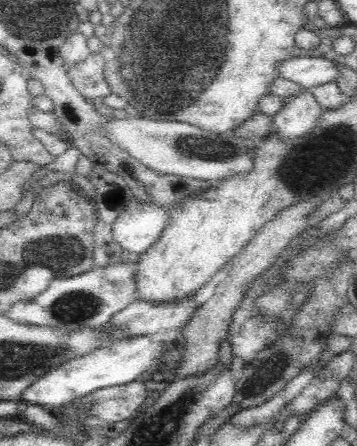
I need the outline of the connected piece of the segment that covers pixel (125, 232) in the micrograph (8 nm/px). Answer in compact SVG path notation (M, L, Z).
M132 198L132 203L122 211L113 225L113 238L122 249L131 253L143 254L166 229L169 221L168 211L154 203L139 203Z

